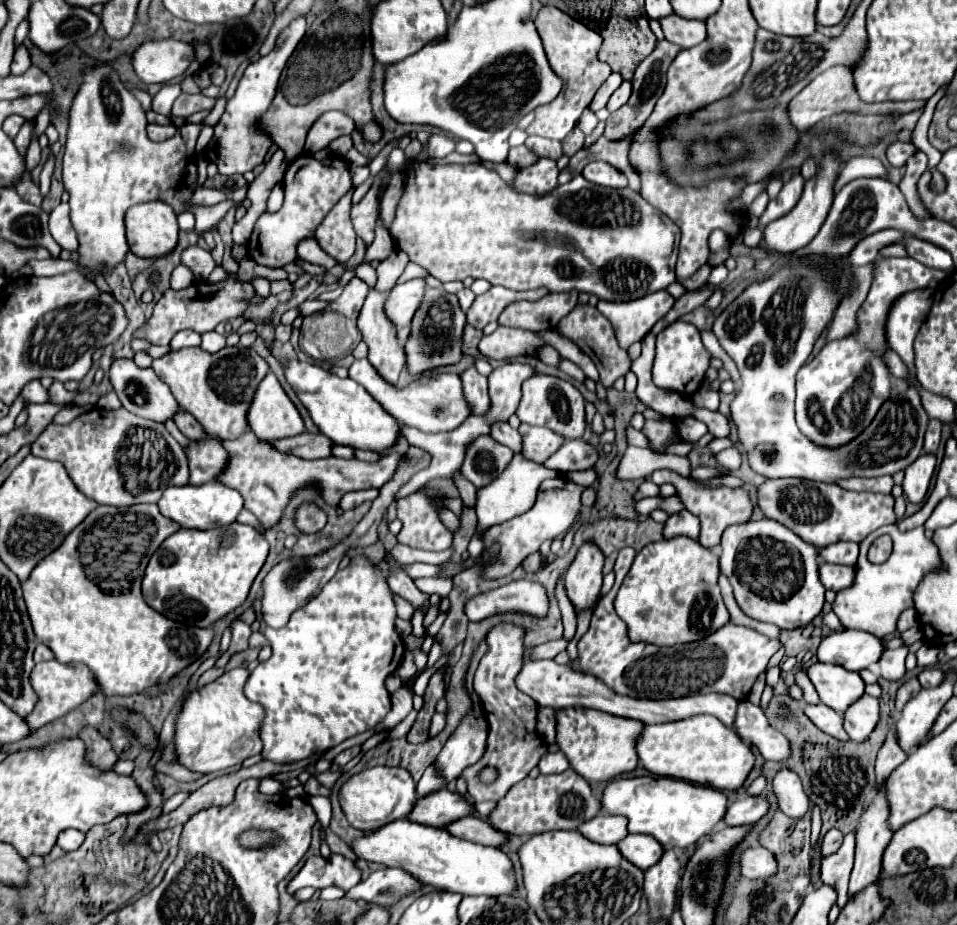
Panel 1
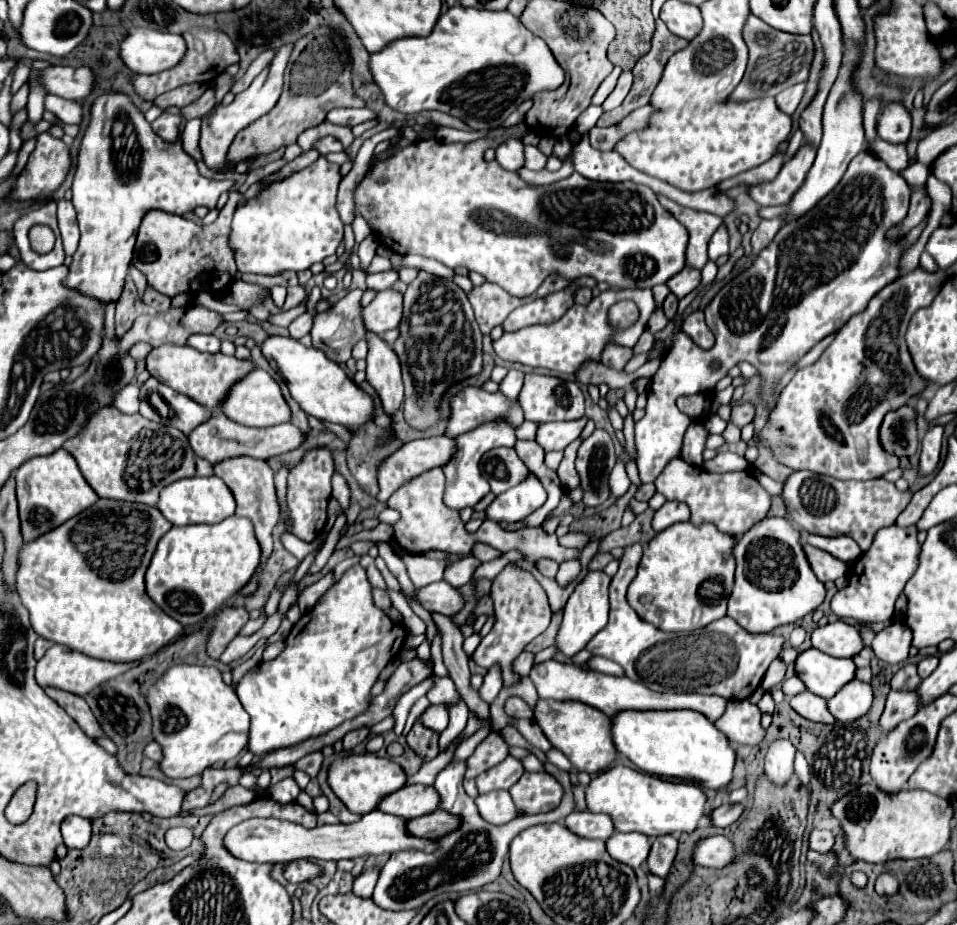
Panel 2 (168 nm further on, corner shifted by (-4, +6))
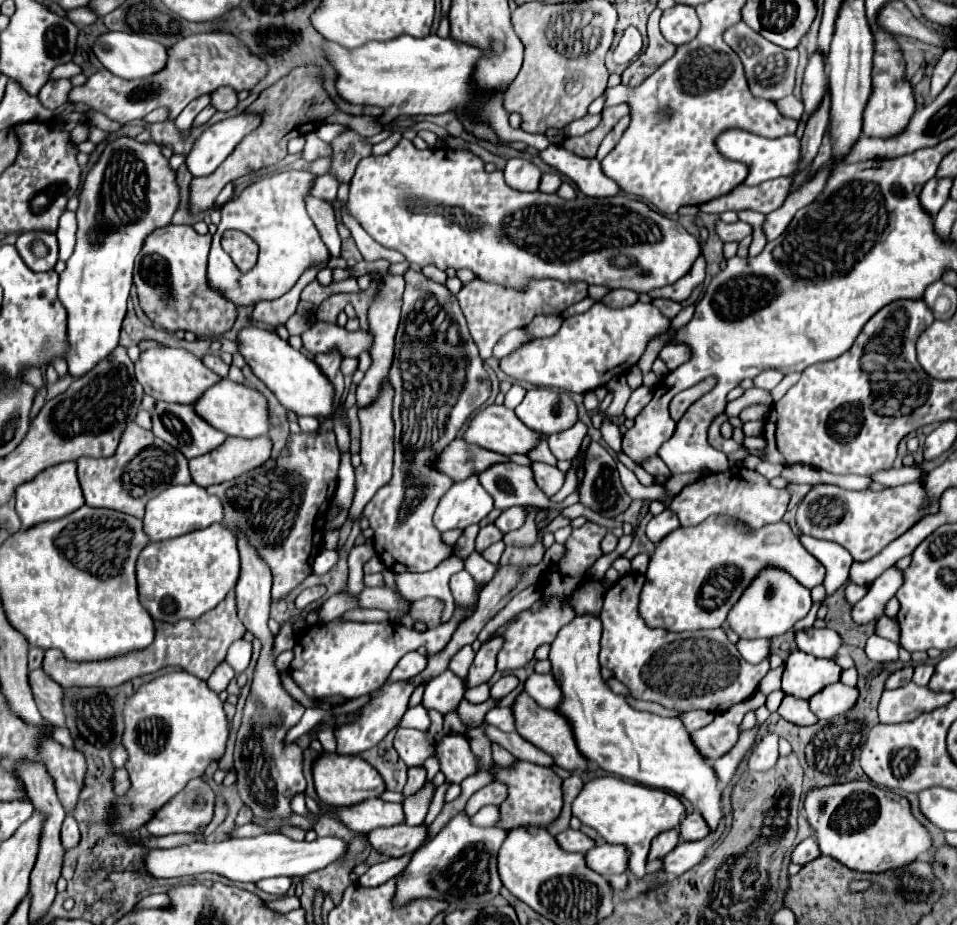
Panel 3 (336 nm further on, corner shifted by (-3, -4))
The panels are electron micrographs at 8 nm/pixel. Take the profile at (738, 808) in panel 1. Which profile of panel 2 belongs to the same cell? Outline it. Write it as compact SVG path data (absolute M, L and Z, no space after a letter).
M722 804L720 808L714 810L712 814L712 822L714 826L720 826L720 828L726 828L730 824L734 824L744 812L744 804Z

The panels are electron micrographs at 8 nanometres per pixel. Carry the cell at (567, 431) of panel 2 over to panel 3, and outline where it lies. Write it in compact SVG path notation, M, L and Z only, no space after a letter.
M577 422L575 426L571 426L565 432L557 432L551 434L549 440L549 448L555 454L557 460L573 460L579 454L581 448L581 440L587 434L587 426L583 422Z

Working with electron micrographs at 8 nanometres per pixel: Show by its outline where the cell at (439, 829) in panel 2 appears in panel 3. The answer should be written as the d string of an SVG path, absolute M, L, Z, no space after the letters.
M397 824L391 828L375 828L375 832L369 832L367 838L371 846L387 858L399 858L419 848L419 844L427 838L427 828Z

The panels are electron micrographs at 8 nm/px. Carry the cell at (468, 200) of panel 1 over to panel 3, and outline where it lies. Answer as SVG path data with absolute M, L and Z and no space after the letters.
M403 138L391 152L367 156L359 162L349 184L347 210L373 240L401 252L411 264L435 264L439 270L445 270L447 266L455 270L469 268L475 276L483 276L483 280L511 284L513 288L523 288L529 278L555 278L561 282L583 280L609 288L627 288L641 294L675 284L691 270L695 258L701 254L697 238L679 222L653 212L633 196L577 196L575 200L563 200L543 192L515 192L505 184L499 170L487 174L483 166L483 160L473 152L453 148L419 150L413 142Z

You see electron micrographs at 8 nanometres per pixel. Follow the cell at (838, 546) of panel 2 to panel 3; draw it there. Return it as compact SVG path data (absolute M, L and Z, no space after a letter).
M799 536L799 538L805 550L813 554L827 570L825 580L823 580L823 586L827 592L825 596L831 596L837 588L845 586L845 582L849 580L849 568L853 564L851 554L843 546L827 542L827 540L817 540L811 536Z

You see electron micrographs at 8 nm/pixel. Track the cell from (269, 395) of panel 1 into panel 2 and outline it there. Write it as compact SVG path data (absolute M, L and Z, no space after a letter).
M252 370L252 374L248 374L248 378L242 378L228 394L228 398L224 400L224 408L222 412L232 418L234 422L242 424L242 426L256 426L256 428L266 428L266 426L276 426L276 424L284 424L290 422L292 412L290 406L286 404L282 390L278 386L278 382L266 372L266 370Z

